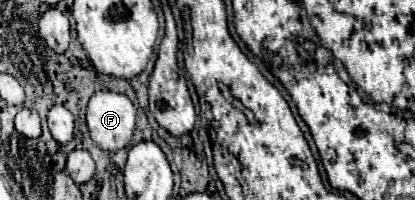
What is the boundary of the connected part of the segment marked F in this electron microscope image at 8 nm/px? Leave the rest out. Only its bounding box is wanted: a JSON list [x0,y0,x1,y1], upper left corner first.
[87,91,135,153]

